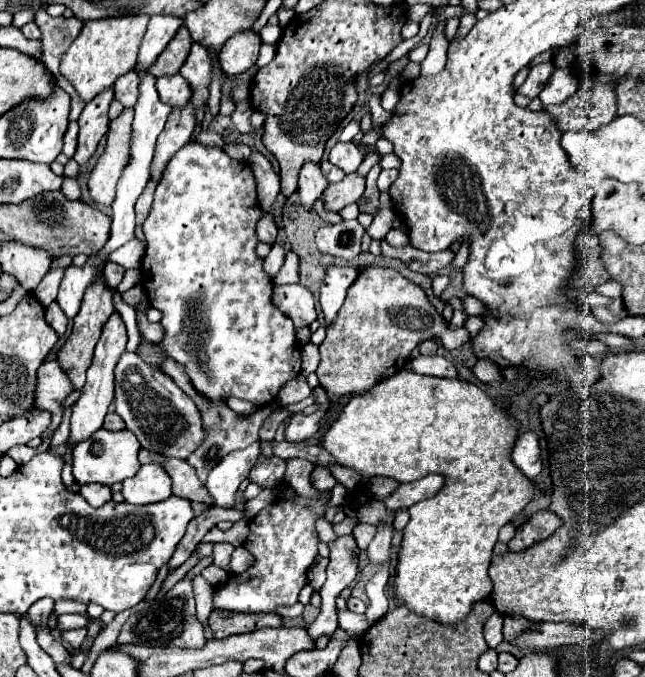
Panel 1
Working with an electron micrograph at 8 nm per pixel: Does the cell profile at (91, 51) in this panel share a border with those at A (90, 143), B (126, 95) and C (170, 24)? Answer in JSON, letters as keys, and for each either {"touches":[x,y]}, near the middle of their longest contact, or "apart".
{"A":{"touches":[99,92]},"B":{"touches":[122,74]},"C":{"touches":[142,40]}}

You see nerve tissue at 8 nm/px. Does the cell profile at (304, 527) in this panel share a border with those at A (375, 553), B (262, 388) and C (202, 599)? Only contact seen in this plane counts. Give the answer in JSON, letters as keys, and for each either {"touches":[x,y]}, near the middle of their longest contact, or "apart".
{"A":"apart","B":"apart","C":{"touches":[212,598]}}

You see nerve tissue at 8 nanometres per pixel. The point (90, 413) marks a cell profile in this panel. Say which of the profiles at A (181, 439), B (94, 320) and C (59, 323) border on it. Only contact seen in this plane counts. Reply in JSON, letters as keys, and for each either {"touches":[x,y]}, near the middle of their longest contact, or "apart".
{"A":{"touches":[113,375]},"B":{"touches":[94,349]},"C":"apart"}

